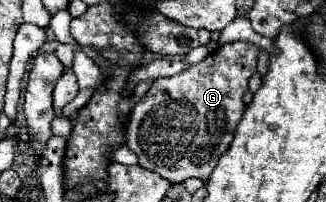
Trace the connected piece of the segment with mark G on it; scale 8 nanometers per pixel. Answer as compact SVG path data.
M235 41L229 45L217 47L203 61L189 65L185 71L181 71L173 77L157 79L149 87L149 91L143 95L143 99L133 107L127 127L125 127L127 145L131 151L137 153L139 165L149 171L155 171L157 175L161 175L163 179L169 179L171 183L179 183L189 177L207 181L209 175L213 173L213 167L217 165L221 153L233 141L235 127L245 109L243 95L247 91L247 81L257 67L257 53L259 53L259 49L253 43Z

